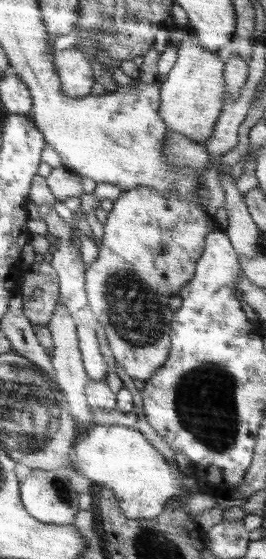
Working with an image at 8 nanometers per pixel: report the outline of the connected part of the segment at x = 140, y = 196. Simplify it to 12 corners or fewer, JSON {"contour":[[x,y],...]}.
{"contour":[[142,186],[113,200],[88,307],[132,379],[166,362],[214,218]]}

